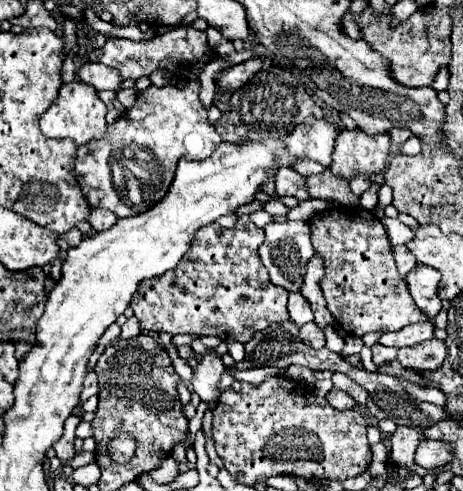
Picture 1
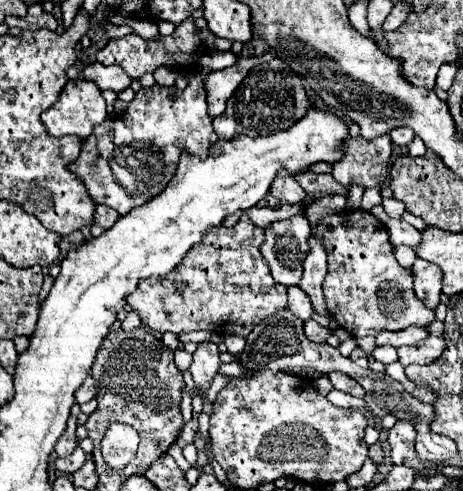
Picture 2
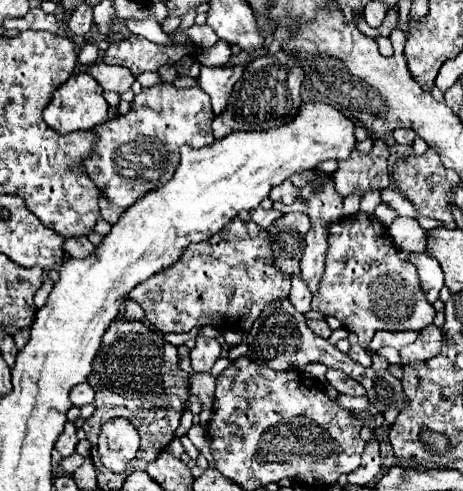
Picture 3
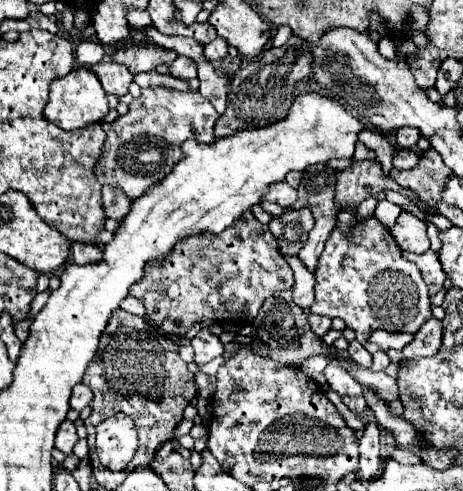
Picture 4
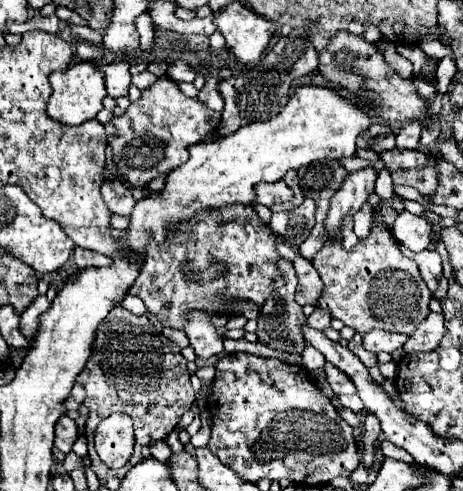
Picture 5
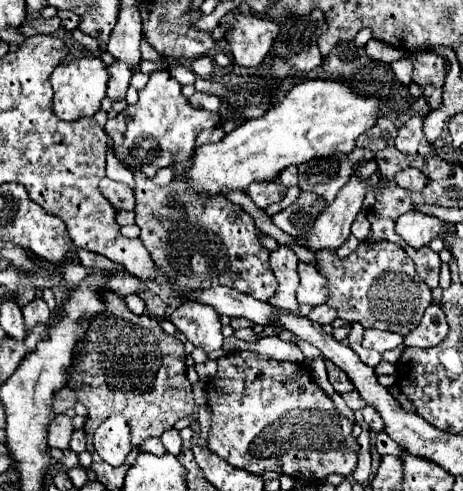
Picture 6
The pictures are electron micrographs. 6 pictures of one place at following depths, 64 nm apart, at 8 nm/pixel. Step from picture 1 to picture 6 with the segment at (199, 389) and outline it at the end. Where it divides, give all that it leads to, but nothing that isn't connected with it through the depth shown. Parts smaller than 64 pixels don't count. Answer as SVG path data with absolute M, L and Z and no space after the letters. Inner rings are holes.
M188 302L182 304L176 310L176 316L172 316L172 324L186 334L186 338L202 348L206 354L222 348L222 332L220 332L220 320L212 306Z

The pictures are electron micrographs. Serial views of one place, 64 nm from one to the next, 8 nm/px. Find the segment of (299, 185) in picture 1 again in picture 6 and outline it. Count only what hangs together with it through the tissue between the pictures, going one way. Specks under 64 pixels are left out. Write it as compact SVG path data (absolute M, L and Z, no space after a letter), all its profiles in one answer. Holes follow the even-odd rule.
M268 182L268 184L252 184L252 188L248 190L248 196L254 200L256 206L266 208L270 204L282 202L286 196L286 186L280 182Z

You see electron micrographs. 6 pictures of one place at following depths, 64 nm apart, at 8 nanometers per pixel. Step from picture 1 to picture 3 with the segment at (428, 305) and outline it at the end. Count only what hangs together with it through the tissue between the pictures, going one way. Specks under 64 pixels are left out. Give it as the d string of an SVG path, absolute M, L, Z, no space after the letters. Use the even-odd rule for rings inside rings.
M412 254L410 256L410 262L418 270L420 290L424 292L426 300L430 304L434 304L438 300L438 292L444 286L444 274L442 274L440 264L436 264L436 260L432 260L430 256L424 256L424 254Z

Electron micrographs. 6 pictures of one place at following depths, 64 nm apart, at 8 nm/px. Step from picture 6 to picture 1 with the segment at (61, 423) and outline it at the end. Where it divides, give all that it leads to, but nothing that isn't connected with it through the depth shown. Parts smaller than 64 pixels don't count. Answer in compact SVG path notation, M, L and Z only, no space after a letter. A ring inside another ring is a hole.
M70 415L65 422L64 434L62 438L54 444L54 450L56 450L56 456L64 462L72 460L74 454L76 454L76 448L74 448L75 430L80 423L81 419L78 416Z

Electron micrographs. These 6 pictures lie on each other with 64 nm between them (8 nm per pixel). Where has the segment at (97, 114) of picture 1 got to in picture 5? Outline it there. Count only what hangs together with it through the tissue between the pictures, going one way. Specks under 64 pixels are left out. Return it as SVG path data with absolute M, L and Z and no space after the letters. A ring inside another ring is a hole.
M78 62L78 64L72 64L66 72L54 72L50 76L50 84L52 84L52 94L50 94L46 114L60 124L80 126L82 122L96 118L96 114L104 108L102 106L102 100L106 96L104 76L100 74L98 66L92 62Z

